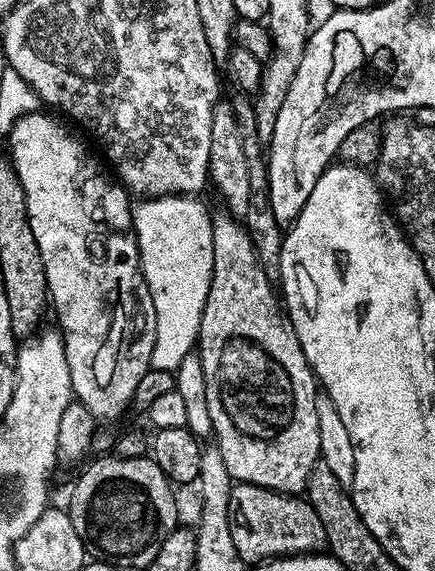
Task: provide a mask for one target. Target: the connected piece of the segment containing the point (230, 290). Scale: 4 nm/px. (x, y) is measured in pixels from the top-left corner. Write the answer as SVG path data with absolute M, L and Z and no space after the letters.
M226 211L211 213L213 227L213 279L209 283L209 299L205 299L205 311L201 315L197 352L201 359L201 371L205 373L205 403L209 403L209 419L213 419L214 448L221 451L225 467L229 471L232 482L248 481L250 485L272 489L278 493L302 494L307 487L307 480L313 471L315 462L320 460L319 448L321 438L317 435L317 382L314 371L305 359L305 351L301 351L301 343L295 334L291 318L287 316L281 304L280 294L267 276L263 264L257 259L251 236L247 234L247 226L242 220L236 219Z

